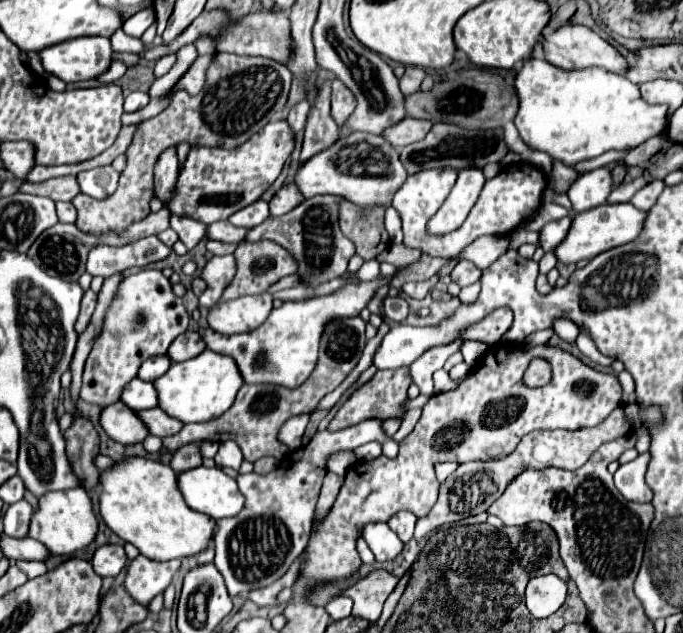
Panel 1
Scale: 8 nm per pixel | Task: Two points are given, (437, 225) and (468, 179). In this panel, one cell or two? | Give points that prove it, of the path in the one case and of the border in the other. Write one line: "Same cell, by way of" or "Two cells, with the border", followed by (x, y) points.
Same cell, by way of (454, 200)

